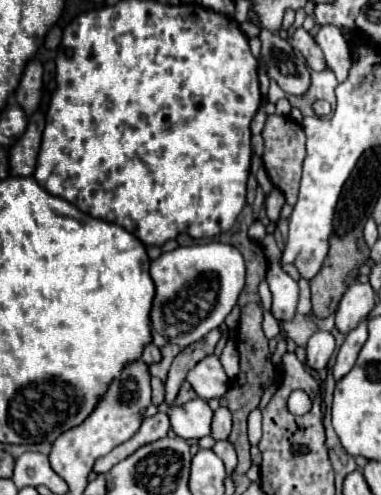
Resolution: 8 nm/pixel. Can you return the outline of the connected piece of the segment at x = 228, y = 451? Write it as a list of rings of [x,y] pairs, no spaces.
[[[218,441],[218,443],[214,443],[212,451],[224,461],[224,467],[226,467],[228,473],[232,473],[232,471],[236,469],[236,451],[234,451],[234,447],[232,447],[228,441]]]

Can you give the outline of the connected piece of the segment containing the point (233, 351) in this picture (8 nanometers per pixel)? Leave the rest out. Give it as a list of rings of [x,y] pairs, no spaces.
[[[228,339],[222,355],[220,355],[220,361],[224,365],[224,371],[230,379],[234,379],[239,373],[239,354],[236,347],[236,342],[232,339]]]

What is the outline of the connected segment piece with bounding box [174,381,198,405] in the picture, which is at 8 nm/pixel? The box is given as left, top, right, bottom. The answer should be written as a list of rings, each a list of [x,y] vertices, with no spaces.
[[[184,381],[182,383],[182,387],[180,387],[180,391],[178,391],[178,395],[176,395],[176,399],[174,399],[174,403],[176,405],[184,405],[186,401],[190,401],[190,399],[196,399],[198,395],[196,395],[196,391],[190,387],[190,383],[188,381]]]

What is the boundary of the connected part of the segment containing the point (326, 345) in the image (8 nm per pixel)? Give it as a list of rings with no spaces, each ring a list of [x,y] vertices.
[[[318,331],[310,337],[306,345],[306,365],[314,371],[320,371],[326,367],[332,353],[334,353],[334,337],[328,331]]]

